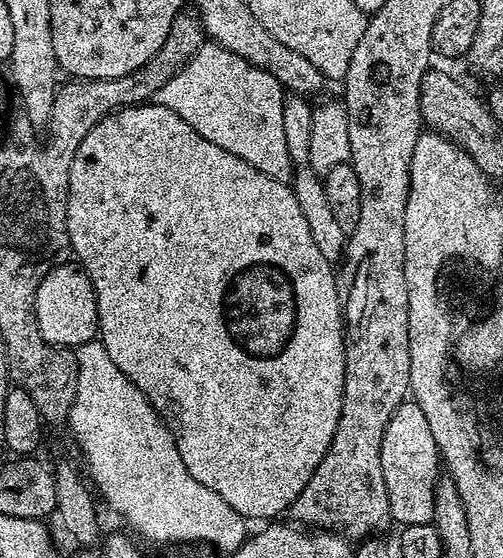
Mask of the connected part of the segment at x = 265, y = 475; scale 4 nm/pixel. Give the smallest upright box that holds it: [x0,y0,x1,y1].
[67,101,345,521]

